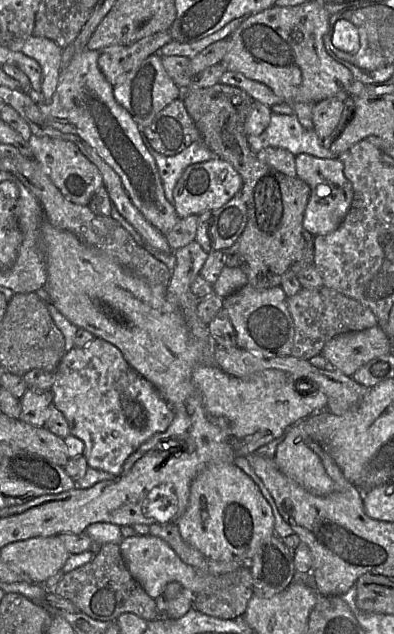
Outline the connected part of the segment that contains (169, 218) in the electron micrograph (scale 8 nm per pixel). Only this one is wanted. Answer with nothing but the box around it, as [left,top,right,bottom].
[39,48,180,235]

